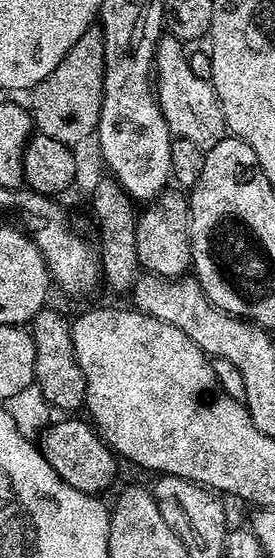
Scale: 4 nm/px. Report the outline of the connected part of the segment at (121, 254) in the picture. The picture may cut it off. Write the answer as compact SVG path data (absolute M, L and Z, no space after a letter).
M105 179L95 186L94 197L90 200L91 206L94 207L94 220L98 223L96 248L100 253L100 272L104 277L104 284L107 284L112 291L129 293L140 275L136 254L136 226L138 225L136 204L120 187L117 180Z

